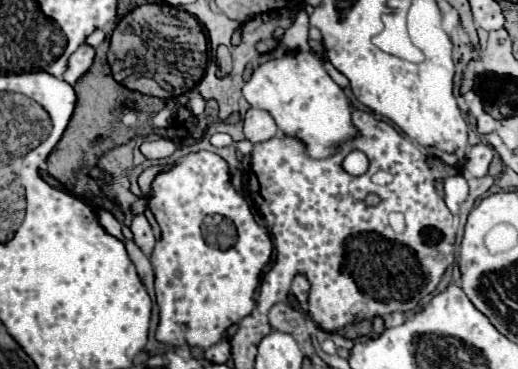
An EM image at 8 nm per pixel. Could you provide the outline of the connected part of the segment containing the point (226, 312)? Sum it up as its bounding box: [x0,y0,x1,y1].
[147,151,273,349]

